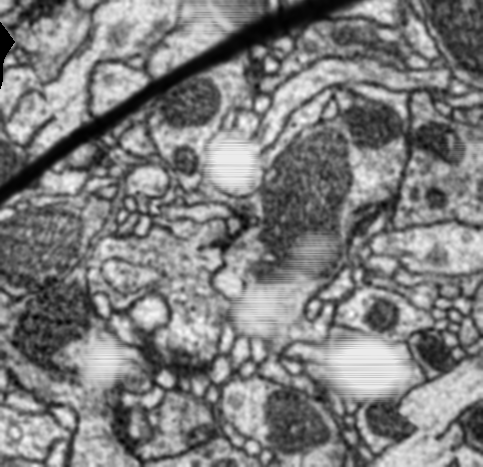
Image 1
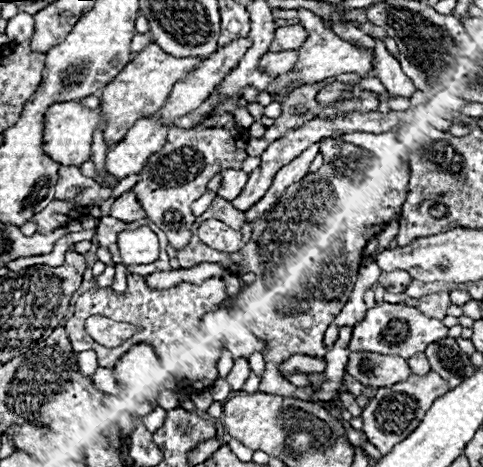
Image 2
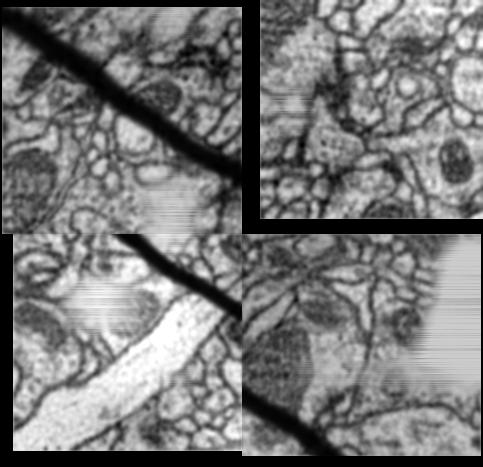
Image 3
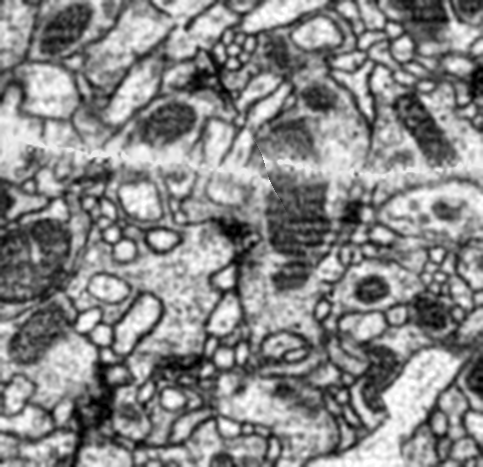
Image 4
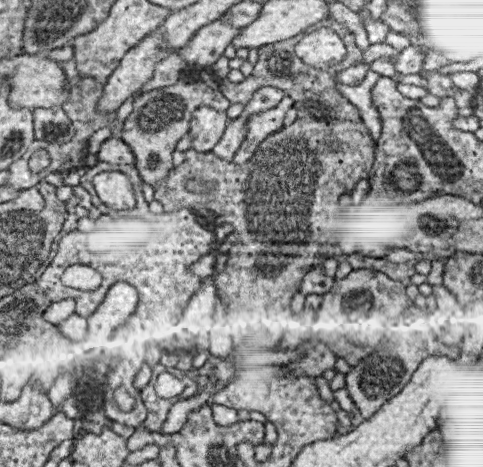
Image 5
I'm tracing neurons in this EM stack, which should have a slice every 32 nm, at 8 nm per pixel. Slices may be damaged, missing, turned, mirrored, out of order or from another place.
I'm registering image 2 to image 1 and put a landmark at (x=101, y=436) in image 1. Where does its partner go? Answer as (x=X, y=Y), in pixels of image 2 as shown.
(x=110, y=466)

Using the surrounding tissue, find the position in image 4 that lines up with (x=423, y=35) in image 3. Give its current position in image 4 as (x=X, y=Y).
(x=184, y=352)

